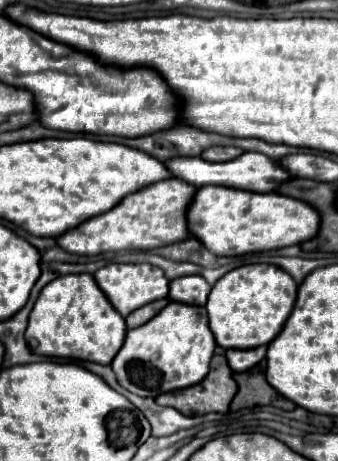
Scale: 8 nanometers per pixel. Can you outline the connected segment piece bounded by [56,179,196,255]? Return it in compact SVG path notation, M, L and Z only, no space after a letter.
M162 179L156 181L136 193L126 195L116 207L88 221L80 223L78 227L62 233L56 237L56 243L76 255L98 255L106 251L122 251L122 249L154 249L164 247L188 237L186 231L186 207L194 197L194 187L188 183L180 183L180 179Z

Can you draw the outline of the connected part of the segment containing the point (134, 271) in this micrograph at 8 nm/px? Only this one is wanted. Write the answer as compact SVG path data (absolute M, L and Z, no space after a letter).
M110 263L110 265L102 267L102 269L98 269L94 273L94 279L100 285L100 289L104 291L104 295L108 297L108 301L116 307L116 311L122 317L126 317L128 313L132 313L134 309L138 309L138 307L142 307L146 303L168 297L168 285L170 285L164 271L160 267L148 265L148 263L140 263L140 265L134 265L134 263Z

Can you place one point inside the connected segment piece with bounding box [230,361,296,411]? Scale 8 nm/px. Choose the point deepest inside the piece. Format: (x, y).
(253, 389)

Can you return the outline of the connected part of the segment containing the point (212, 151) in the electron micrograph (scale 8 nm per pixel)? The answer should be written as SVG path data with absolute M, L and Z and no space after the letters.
M210 147L210 149L206 149L200 157L202 157L204 161L230 161L230 159L242 155L242 153L244 153L244 151L238 149L238 147Z

